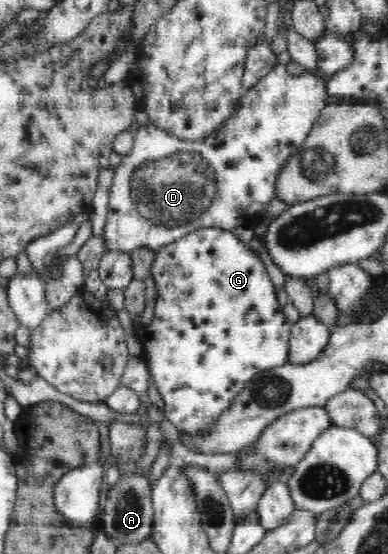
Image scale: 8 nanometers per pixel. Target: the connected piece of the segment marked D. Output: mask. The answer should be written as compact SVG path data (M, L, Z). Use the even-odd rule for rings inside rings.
M277 64L276 67L263 79L255 85L255 87L244 90L243 95L237 108L233 110L233 115L227 118L227 121L216 129L212 138L203 138L202 140L187 141L174 135L168 131L159 129L152 124L145 127L139 127L134 133L133 150L122 157L121 164L115 169L112 186L110 188L110 198L108 200L108 212L106 216L106 224L104 226L104 249L105 251L123 251L131 252L135 248L149 248L154 252L159 251L161 247L169 243L197 231L203 227L220 227L225 231L235 231L237 227L252 227L259 223L260 219L267 213L267 205L277 199L276 181L277 175L281 172L281 168L286 167L289 159L296 155L303 147L303 141L307 139L309 131L317 121L317 117L321 110L328 105L329 94L327 94L326 77L320 74L305 73L301 75L289 75L286 67Z

